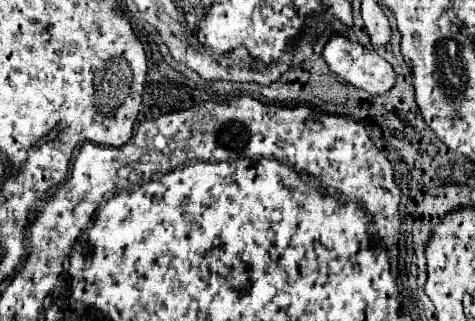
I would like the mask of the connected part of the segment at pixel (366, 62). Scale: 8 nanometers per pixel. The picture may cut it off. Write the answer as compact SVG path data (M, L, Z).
M334 35L322 51L330 71L340 75L350 85L372 95L386 93L394 85L394 69L388 61L358 43Z

